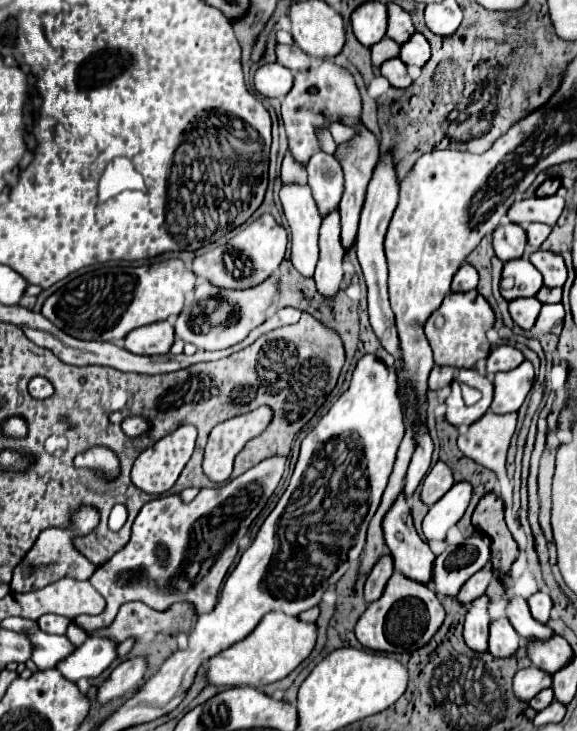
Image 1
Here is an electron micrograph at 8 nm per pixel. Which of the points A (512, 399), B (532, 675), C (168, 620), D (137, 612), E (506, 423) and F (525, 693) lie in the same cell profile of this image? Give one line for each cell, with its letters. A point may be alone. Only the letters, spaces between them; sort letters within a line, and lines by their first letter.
A
B F
C D
E

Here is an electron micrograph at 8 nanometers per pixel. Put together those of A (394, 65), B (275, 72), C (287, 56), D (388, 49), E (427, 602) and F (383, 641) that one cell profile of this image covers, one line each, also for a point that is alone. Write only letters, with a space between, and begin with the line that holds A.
A
B
C
D
E F

